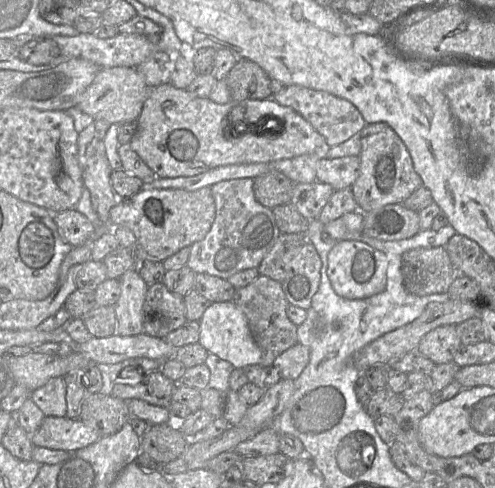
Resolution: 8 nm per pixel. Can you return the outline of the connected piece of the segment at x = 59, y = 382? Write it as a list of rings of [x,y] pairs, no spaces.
[[[63,377],[50,379],[45,385],[31,392],[30,398],[45,417],[66,416],[66,383]]]

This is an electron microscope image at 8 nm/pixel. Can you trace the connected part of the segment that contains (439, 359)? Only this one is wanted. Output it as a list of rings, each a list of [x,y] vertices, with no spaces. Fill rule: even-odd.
[[[443,325],[426,333],[421,338],[416,352],[436,365],[445,364],[453,361],[461,344],[456,325]]]

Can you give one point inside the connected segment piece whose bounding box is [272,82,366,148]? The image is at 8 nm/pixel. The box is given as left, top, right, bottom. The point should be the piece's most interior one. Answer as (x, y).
(336, 119)

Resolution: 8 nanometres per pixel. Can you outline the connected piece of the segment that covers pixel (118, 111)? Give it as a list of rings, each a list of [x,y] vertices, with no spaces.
[[[135,67],[100,68],[76,106],[94,119],[104,119],[110,124],[136,121],[149,90],[150,87]]]

